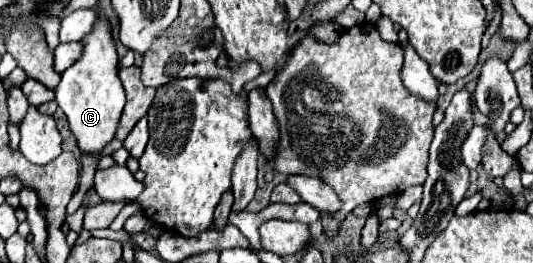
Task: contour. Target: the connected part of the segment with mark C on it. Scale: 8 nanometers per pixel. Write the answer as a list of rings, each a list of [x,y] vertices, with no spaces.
[[[98,16],[92,32],[82,38],[82,56],[62,74],[54,92],[58,106],[68,116],[70,130],[76,136],[80,150],[98,154],[114,138],[126,102],[124,88],[118,78],[118,52],[112,38],[112,26],[104,16]]]

